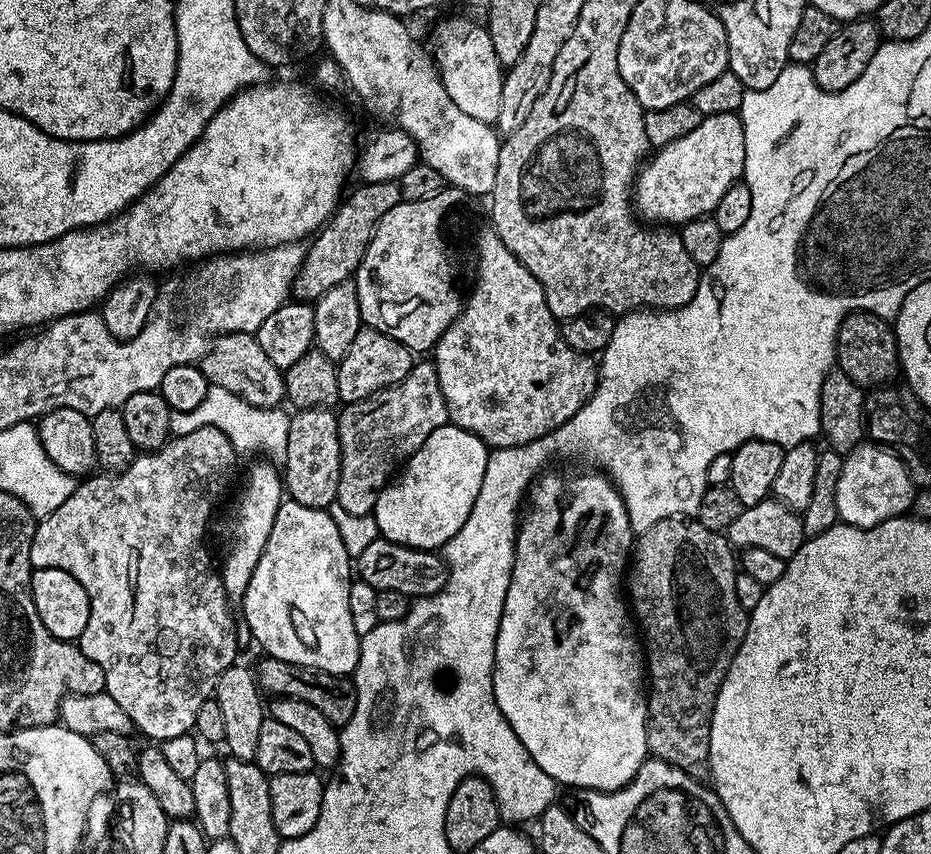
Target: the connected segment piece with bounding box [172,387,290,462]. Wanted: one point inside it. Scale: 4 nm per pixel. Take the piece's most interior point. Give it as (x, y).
(252, 429)

